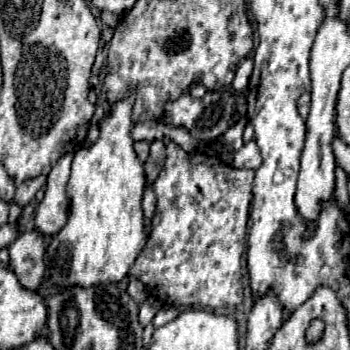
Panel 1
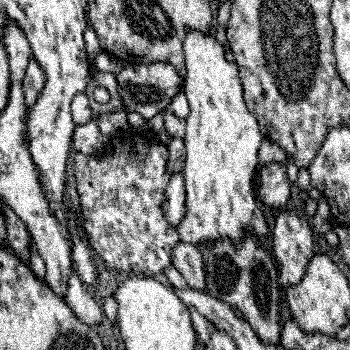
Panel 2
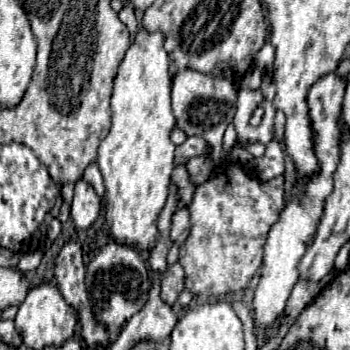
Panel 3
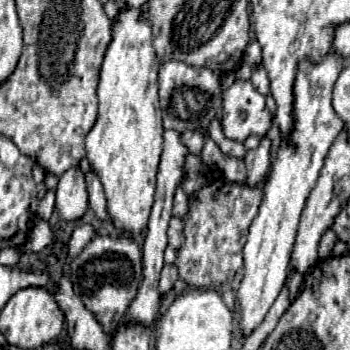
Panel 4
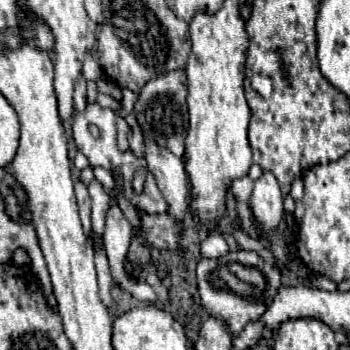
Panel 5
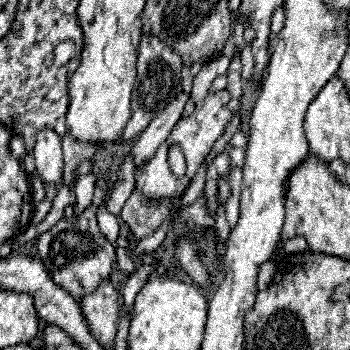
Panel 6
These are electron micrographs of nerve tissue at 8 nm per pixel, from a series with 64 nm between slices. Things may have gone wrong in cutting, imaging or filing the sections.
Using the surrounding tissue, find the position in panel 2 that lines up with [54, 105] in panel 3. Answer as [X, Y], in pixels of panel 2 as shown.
[307, 78]

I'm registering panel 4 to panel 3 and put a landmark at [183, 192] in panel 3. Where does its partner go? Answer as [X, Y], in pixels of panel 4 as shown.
[174, 190]

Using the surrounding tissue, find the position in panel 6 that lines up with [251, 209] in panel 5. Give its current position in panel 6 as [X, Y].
[66, 175]

